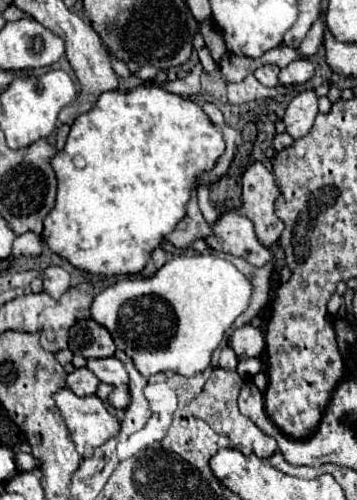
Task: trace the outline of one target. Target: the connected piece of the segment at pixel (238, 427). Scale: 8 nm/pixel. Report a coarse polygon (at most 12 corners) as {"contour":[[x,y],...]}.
{"contour":[[214,369],[190,413],[262,459],[278,445],[238,409],[244,379]]}

